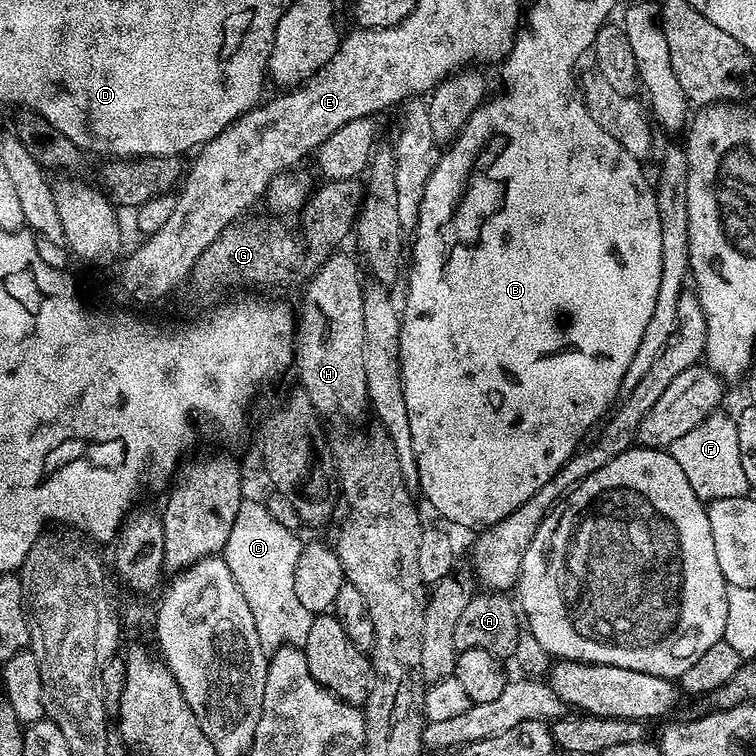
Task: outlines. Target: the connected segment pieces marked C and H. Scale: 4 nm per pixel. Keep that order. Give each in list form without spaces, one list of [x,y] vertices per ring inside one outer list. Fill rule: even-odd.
[[[248,498],[238,518],[234,518],[234,530],[230,530],[222,553],[226,566],[230,566],[230,574],[234,574],[234,582],[238,582],[238,590],[242,590],[250,606],[250,614],[254,614],[258,642],[262,642],[269,654],[285,646],[302,646],[306,634],[310,634],[314,613],[298,602],[298,593],[294,591],[294,566],[298,566],[302,547],[302,540],[296,535],[293,529],[282,526],[274,518],[269,505]]]
[[[337,250],[307,279],[302,288],[304,293],[300,296],[300,308],[298,304],[294,341],[294,372],[300,375],[299,387],[303,388],[321,417],[337,416],[340,422],[359,421],[356,419],[370,408],[366,390],[366,369],[362,366],[362,342],[366,334],[366,322],[362,318],[364,284],[362,279],[360,280],[361,265],[357,257],[353,256],[347,256],[344,250]]]

